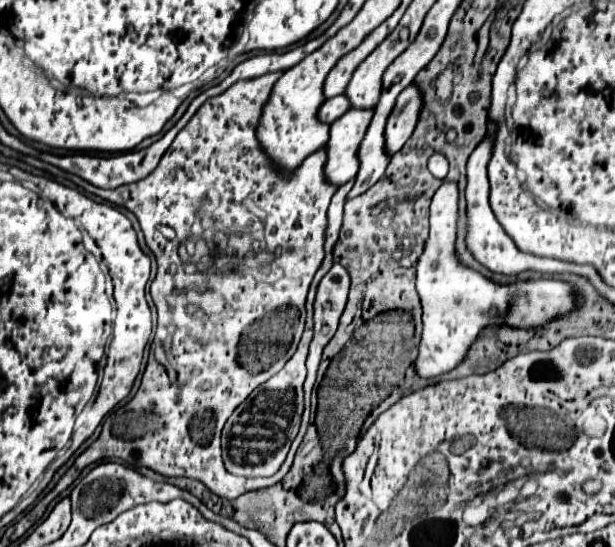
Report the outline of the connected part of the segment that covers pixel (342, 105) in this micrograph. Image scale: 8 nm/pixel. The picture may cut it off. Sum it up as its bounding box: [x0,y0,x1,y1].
[318,96,350,124]

